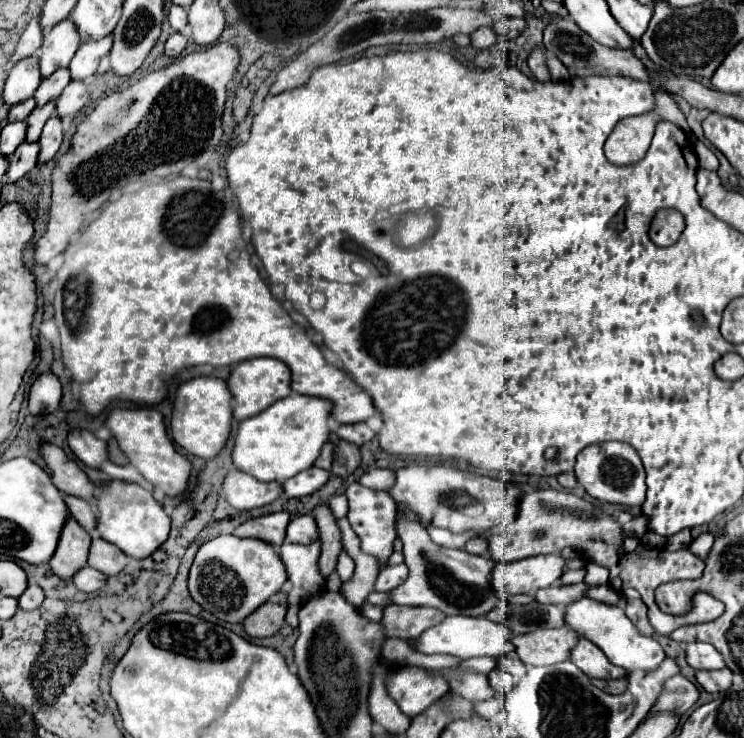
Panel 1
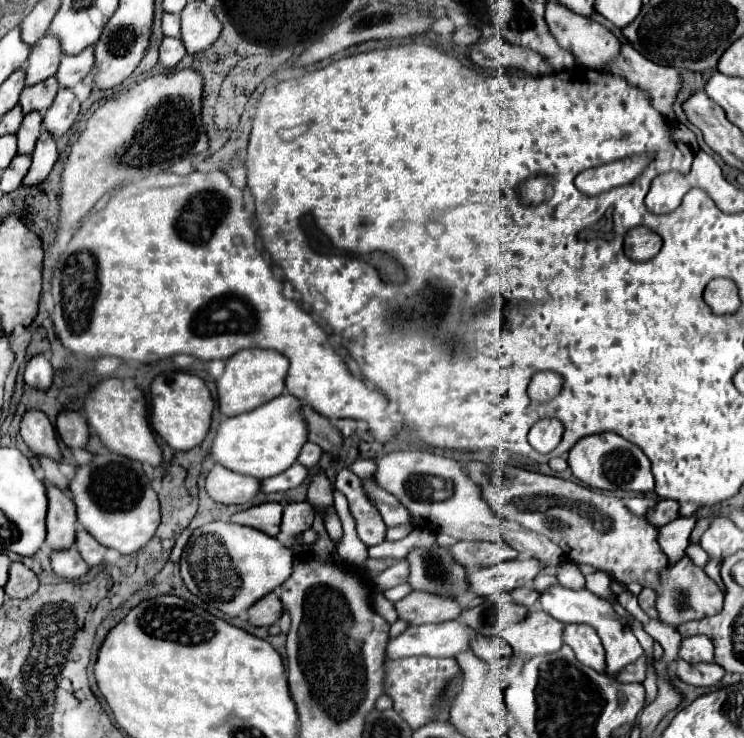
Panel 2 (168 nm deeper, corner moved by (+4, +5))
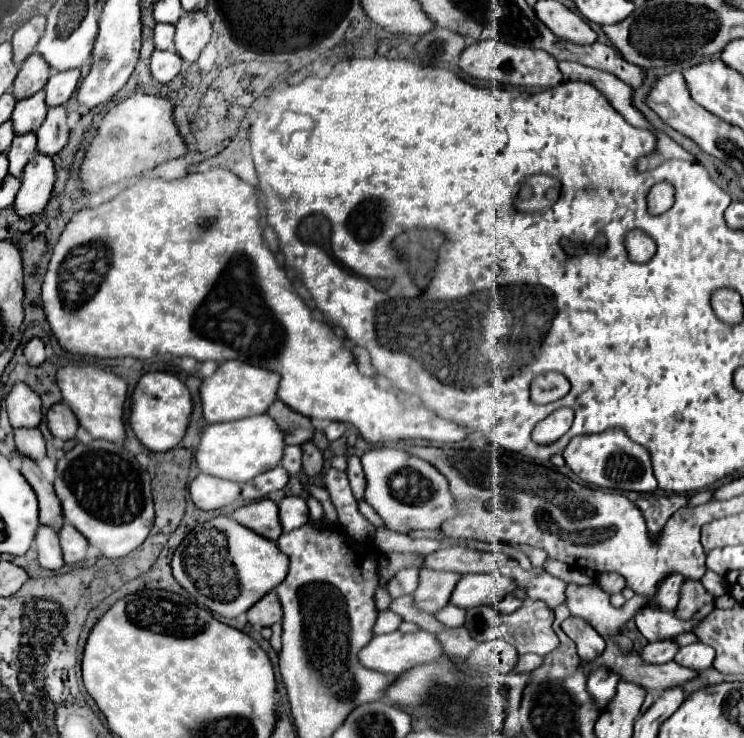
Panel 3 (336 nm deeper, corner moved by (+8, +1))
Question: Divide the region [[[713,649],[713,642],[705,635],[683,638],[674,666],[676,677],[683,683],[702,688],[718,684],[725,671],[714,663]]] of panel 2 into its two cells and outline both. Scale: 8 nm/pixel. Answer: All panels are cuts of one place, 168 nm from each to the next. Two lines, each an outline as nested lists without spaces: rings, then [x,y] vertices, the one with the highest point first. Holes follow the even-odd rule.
[[[705,635],[685,637],[681,641],[678,658],[689,663],[712,663],[714,662],[713,649],[713,642]]]
[[[676,659],[674,666],[676,677],[689,685],[711,687],[718,684],[724,677],[725,671],[716,663],[689,663],[684,659]]]

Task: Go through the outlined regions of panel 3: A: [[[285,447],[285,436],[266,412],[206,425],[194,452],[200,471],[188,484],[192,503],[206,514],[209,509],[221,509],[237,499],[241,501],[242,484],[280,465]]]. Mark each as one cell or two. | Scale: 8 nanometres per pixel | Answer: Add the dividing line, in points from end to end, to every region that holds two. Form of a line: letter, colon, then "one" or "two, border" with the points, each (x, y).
A: two, border (199, 471), (235, 480), (241, 484)

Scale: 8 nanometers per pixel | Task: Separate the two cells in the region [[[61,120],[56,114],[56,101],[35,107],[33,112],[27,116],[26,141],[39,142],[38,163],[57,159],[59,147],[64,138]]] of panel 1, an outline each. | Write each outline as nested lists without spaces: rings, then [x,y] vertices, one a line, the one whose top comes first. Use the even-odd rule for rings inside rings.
[[[56,101],[47,102],[47,104],[43,106],[37,106],[27,116],[26,124],[27,124],[27,133],[26,133],[26,141],[33,142],[39,141],[39,137],[41,137],[41,133],[43,128],[45,127],[45,123],[51,116],[56,113]]]
[[[55,113],[47,122],[39,137],[40,153],[38,163],[54,161],[57,159],[59,147],[63,141],[64,129],[62,119]]]

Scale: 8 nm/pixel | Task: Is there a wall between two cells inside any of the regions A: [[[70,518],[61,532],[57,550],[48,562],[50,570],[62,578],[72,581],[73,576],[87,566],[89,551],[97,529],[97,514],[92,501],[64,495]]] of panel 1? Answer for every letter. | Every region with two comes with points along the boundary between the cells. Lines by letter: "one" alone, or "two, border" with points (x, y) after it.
A: two, border (70, 517), (81, 526), (92, 536)

